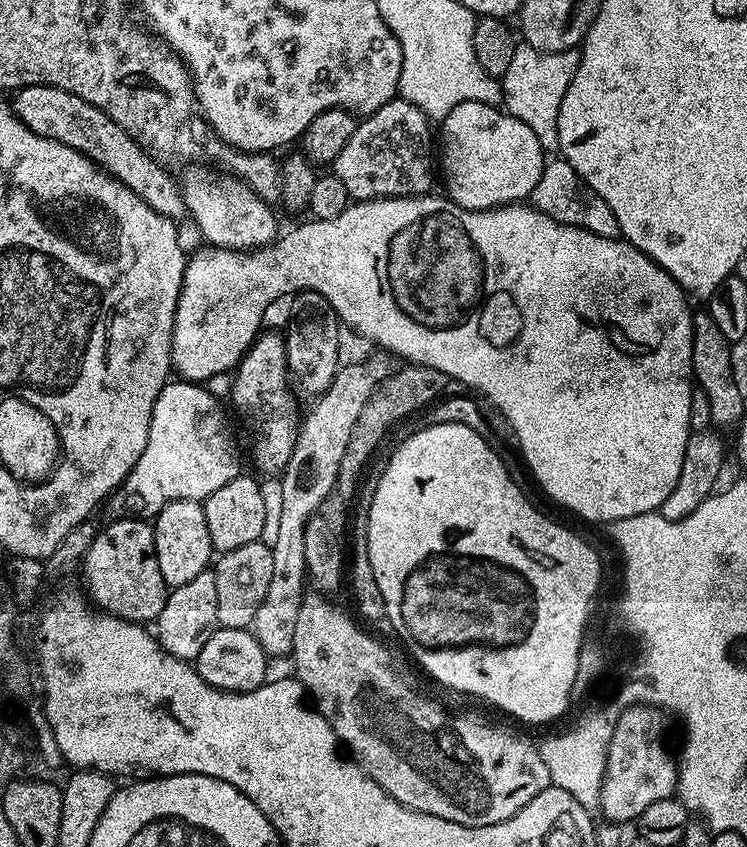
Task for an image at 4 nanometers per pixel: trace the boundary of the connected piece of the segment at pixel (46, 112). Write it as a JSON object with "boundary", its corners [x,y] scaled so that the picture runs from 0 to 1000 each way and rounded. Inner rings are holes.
{"boundary":[[[43,99],[39,104],[25,105],[20,113],[20,135],[36,151],[46,153],[46,158],[72,163],[119,184],[138,203],[179,224],[179,229],[185,229],[195,243],[212,248],[212,253],[229,257],[248,254],[246,231],[241,228],[237,214],[230,214],[225,205],[226,200],[199,184],[185,166],[169,158],[169,153],[163,153],[163,149],[158,149],[158,144],[153,144],[138,130],[104,116],[104,111],[68,104],[64,99]]]}

